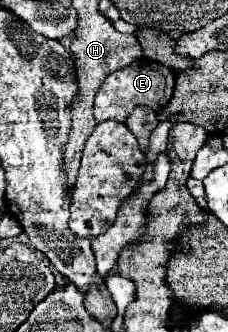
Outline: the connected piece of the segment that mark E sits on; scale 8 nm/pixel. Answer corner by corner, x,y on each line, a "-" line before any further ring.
139,59
133,61
131,65
109,73
101,85
101,89
95,95
95,119
107,121
107,119
115,119
115,121
125,121
127,115
137,107
137,105
149,105
151,109
161,109
173,93
173,85
175,85
175,71
167,69
151,59

